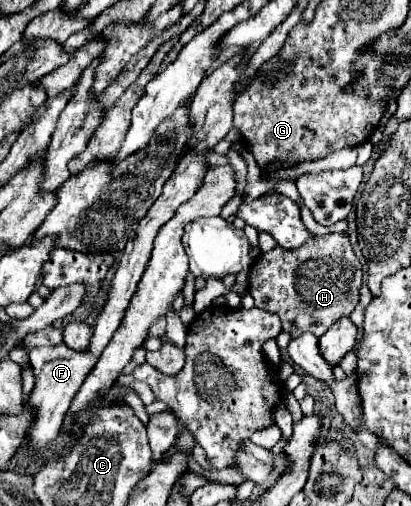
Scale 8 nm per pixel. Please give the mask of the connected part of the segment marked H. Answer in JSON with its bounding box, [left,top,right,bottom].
[249,234,363,338]

